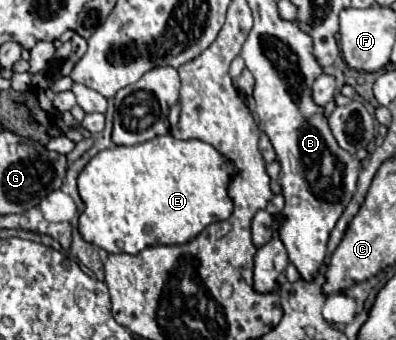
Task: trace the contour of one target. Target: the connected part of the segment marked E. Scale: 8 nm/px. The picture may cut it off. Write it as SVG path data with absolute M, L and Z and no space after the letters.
M161 135L161 137L155 137L151 141L145 141L145 143L139 143L139 145L131 145L131 147L125 147L125 145L111 145L109 149L103 149L99 151L85 167L83 171L79 173L77 177L77 191L79 191L79 197L85 205L83 213L79 215L79 233L81 237L99 247L99 249L105 249L107 253L127 253L127 255L137 255L141 253L145 247L151 247L151 245L181 245L181 243L187 243L191 239L195 239L209 223L215 223L215 221L223 221L231 215L233 211L233 203L227 195L227 185L229 185L229 179L231 175L235 173L235 167L225 161L219 151L215 147L211 147L209 143L205 141L199 141L199 139L189 139L189 141L181 141L181 139L175 139L173 135Z

